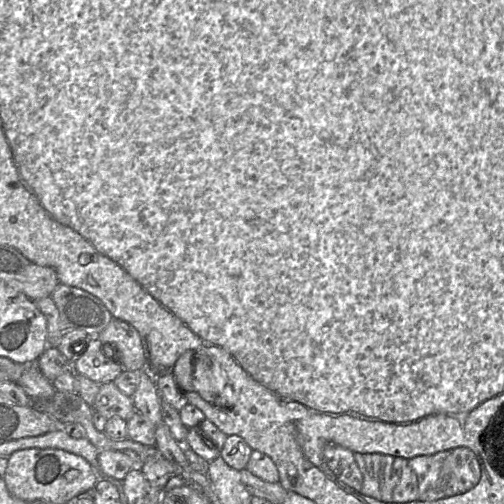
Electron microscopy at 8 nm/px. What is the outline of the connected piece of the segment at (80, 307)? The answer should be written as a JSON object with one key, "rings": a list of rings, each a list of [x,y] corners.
{"rings":[[[59,283],[50,297],[59,311],[62,334],[68,330],[83,330],[95,337],[113,318],[96,296],[79,287]]]}

